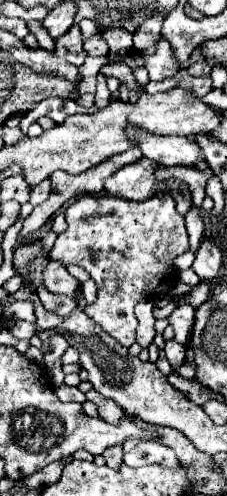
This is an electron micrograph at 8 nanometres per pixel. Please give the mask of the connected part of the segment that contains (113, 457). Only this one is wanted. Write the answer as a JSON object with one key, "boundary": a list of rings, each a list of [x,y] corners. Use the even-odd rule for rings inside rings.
{"boundary":[[[112,445],[112,447],[108,447],[104,453],[102,453],[102,457],[106,459],[106,465],[108,467],[120,467],[124,461],[122,461],[122,445]]]}

